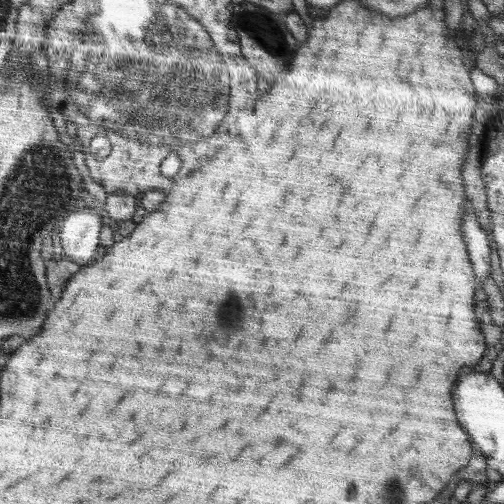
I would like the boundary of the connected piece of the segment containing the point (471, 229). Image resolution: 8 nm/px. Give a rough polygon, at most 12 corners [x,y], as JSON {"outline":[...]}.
{"outline":[[466,212],[466,242],[480,282],[490,275],[490,242],[475,214]]}

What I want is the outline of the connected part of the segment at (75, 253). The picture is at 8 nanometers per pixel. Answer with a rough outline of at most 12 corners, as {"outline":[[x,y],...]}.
{"outline":[[84,205],[63,218],[59,234],[65,258],[90,265],[102,220]]}

